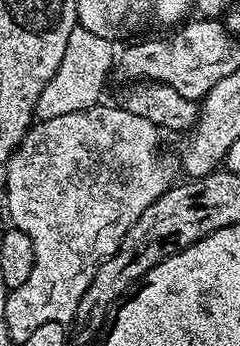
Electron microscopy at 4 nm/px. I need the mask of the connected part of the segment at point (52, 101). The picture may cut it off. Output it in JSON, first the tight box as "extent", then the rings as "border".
{"extent":[35,25,117,121],"border":[[[81,25],[72,29],[67,39],[66,50],[63,51],[59,70],[51,82],[43,89],[43,94],[36,104],[35,115],[40,121],[55,119],[56,116],[69,115],[72,112],[89,110],[101,100],[101,93],[107,75],[117,59],[117,47],[110,38],[92,34]]]}

